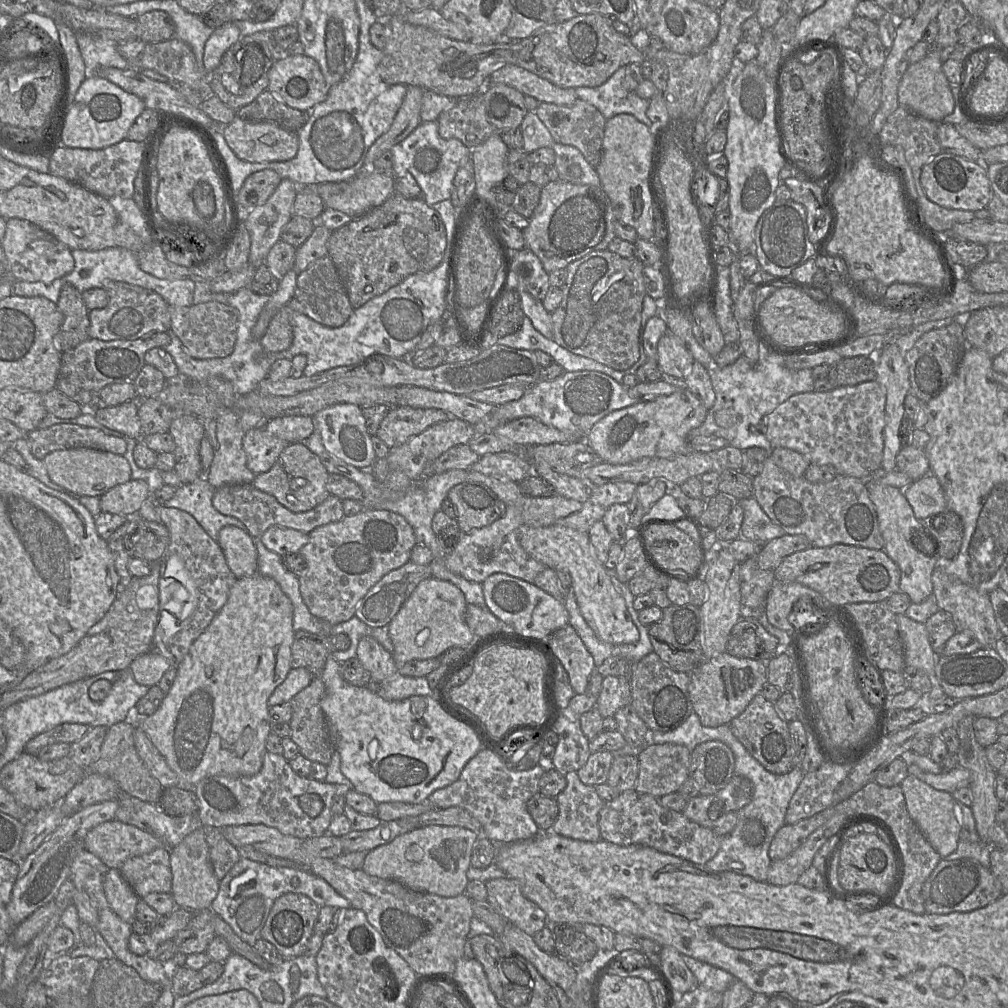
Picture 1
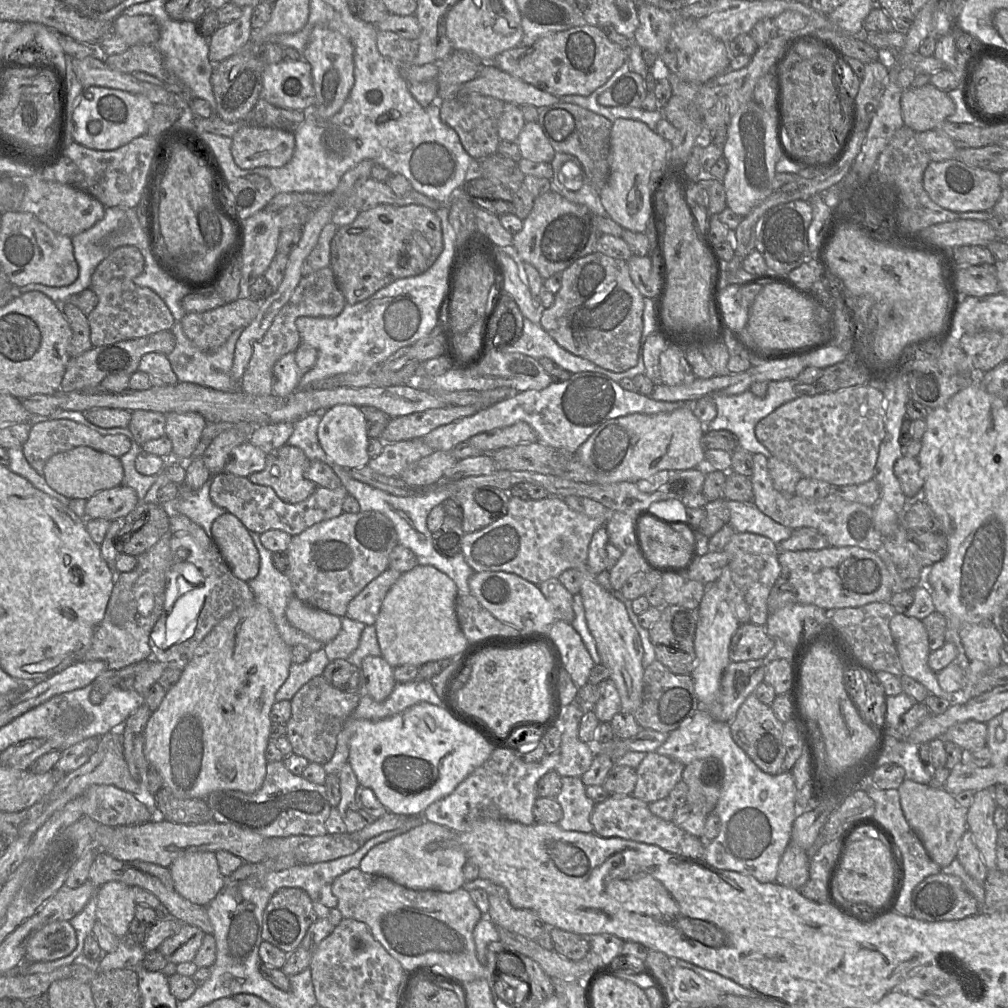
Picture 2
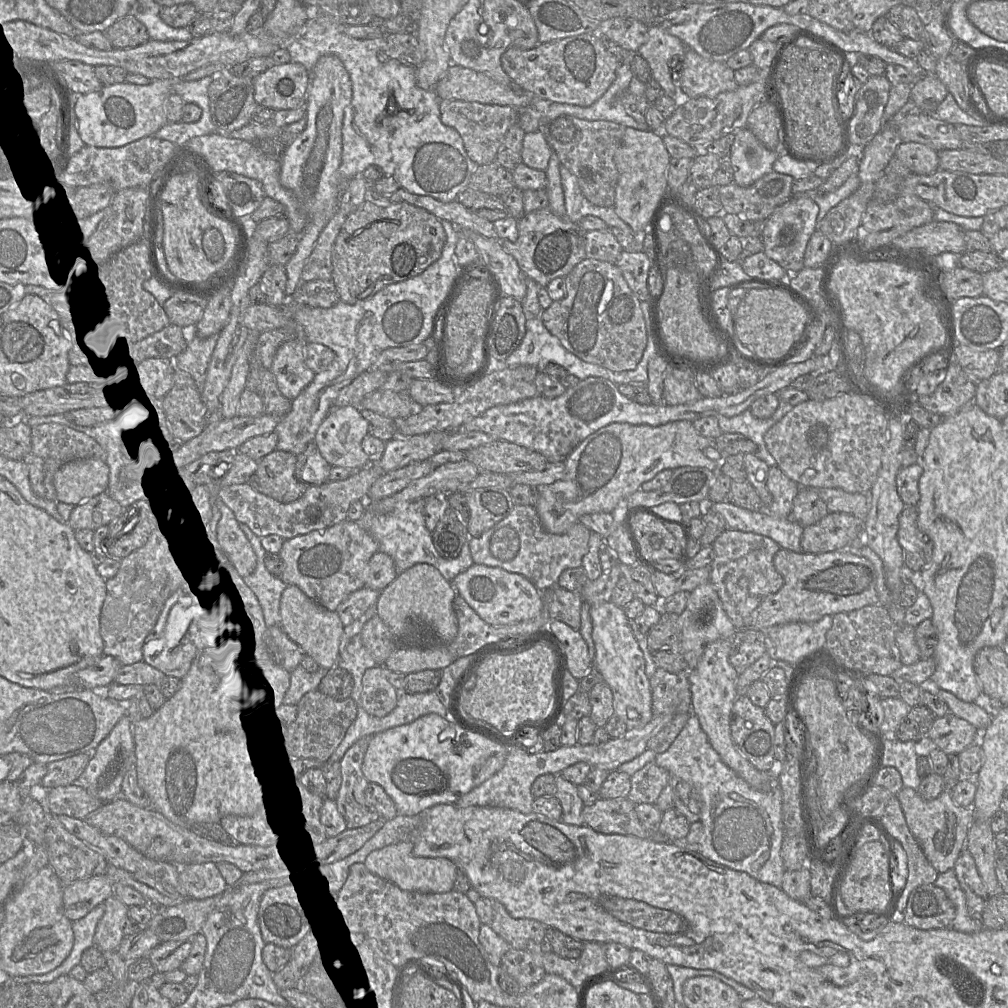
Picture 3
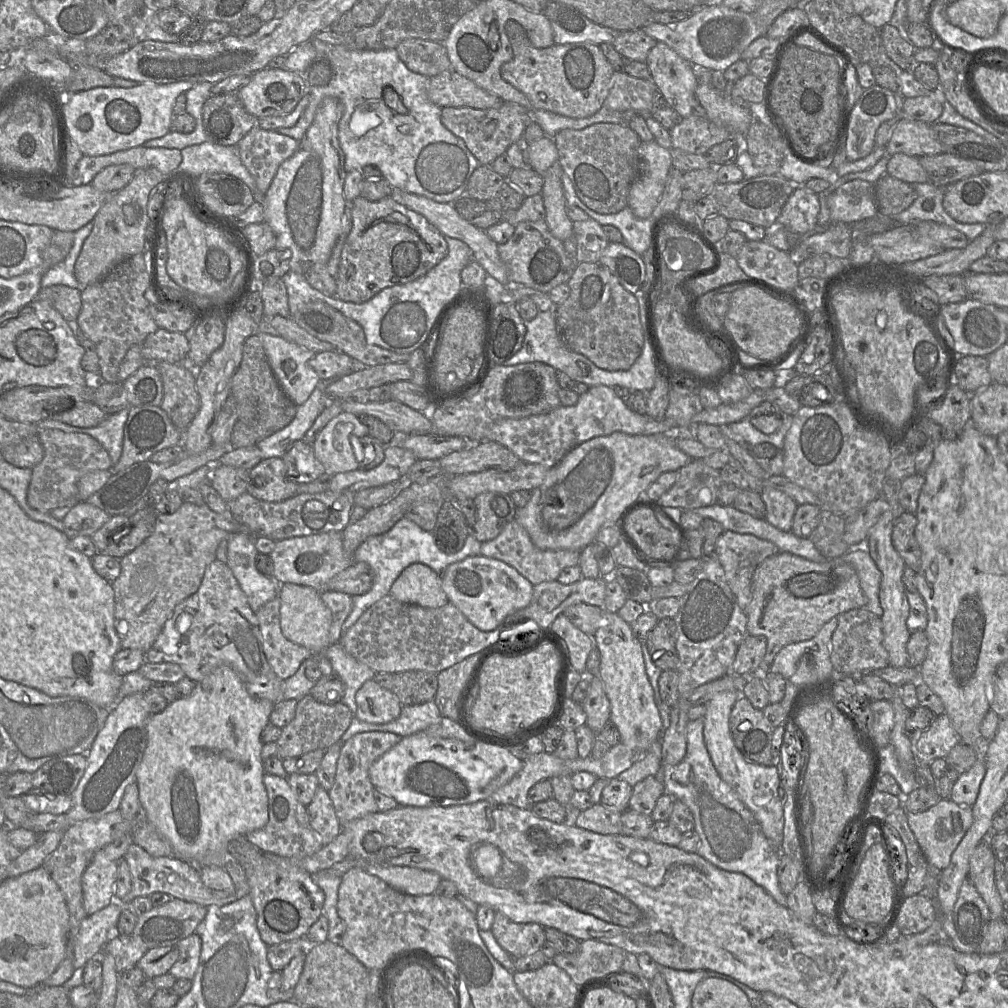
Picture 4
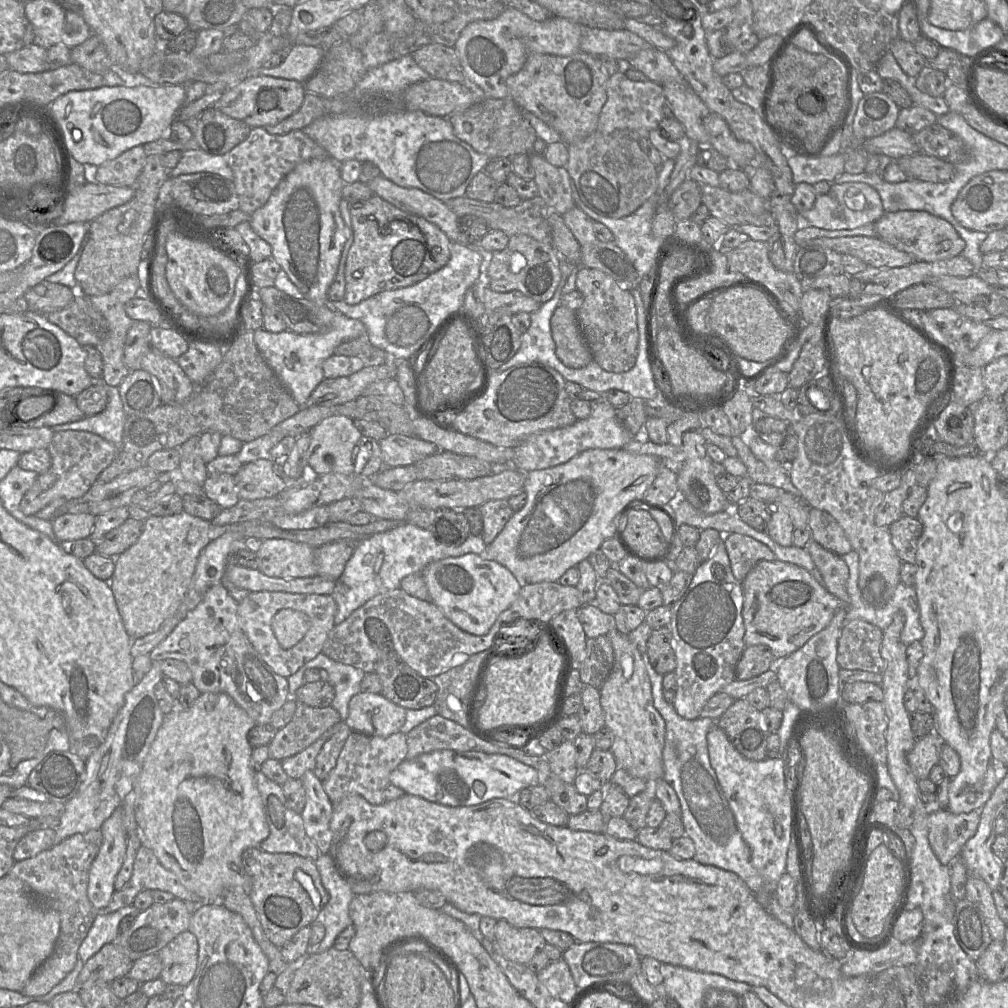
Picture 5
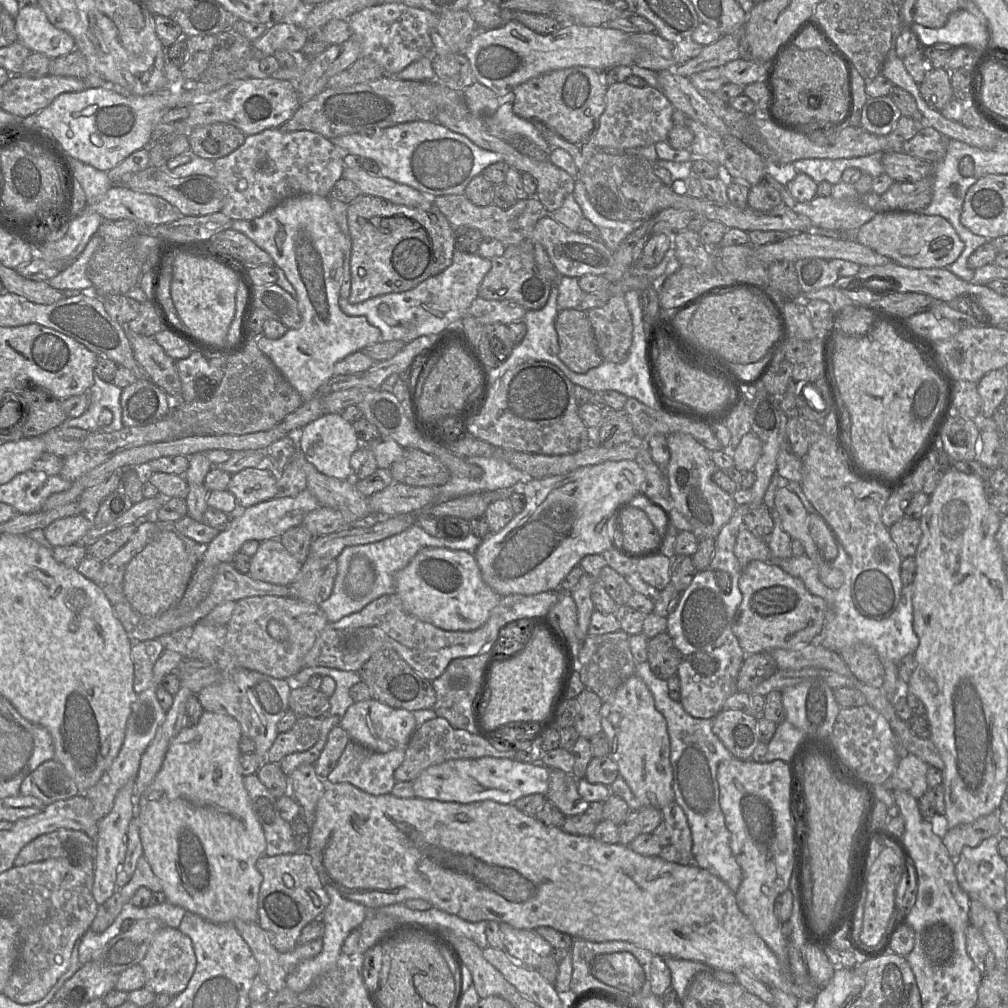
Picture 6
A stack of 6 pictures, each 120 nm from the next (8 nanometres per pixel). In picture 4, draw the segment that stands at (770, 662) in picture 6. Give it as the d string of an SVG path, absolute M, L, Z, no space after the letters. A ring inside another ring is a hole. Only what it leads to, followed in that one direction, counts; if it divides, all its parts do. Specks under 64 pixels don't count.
M746 635L737 649L731 672L740 676L757 674L766 649L766 637Z

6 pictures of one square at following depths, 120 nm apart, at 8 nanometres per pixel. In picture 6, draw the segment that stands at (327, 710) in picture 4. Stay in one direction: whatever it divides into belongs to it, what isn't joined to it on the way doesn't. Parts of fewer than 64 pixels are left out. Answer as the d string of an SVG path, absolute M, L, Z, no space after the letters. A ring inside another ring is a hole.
M299 717L293 727L278 733L268 752L268 762L280 764L281 760L295 752L304 752L319 739L322 718Z

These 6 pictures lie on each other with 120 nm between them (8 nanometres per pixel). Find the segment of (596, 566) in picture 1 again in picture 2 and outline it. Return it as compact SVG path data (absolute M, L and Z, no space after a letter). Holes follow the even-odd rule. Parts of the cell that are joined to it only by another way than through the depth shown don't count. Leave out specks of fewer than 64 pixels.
M586 565L576 568L581 574L581 589L588 629L593 636L597 651L603 664L610 673L621 699L621 710L633 713L641 706L643 696L642 664L644 649L640 636L632 624L625 605L613 593L604 589Z

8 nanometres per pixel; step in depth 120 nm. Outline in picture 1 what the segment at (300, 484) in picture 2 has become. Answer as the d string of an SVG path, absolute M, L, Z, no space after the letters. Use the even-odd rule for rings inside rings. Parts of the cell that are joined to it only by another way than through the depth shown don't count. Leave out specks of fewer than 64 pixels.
M293 442L280 453L269 471L255 475L252 484L256 489L275 497L288 510L305 512L313 509L330 495L326 488L328 476L328 471L316 454L303 442Z

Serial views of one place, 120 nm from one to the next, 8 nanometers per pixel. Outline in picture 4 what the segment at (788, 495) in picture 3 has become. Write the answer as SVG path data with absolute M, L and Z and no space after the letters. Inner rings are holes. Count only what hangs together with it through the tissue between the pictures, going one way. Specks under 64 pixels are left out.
M768 486L760 488L760 496L766 508L765 519L781 531L791 531L798 504L784 492Z

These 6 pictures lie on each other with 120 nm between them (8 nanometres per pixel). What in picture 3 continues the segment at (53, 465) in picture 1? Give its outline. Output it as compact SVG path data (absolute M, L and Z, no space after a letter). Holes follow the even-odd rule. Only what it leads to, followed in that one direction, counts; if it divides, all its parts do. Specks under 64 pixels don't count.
M80 459L63 465L54 475L57 501L74 506L107 492L110 467L99 459Z

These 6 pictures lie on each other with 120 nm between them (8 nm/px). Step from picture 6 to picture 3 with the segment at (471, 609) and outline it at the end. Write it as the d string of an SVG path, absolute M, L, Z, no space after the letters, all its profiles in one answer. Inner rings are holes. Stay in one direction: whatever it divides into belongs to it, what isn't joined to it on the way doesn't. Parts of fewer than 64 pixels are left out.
M473 564L452 581L457 594L488 624L504 626L533 619L544 608L543 593L521 574L511 573L499 567Z

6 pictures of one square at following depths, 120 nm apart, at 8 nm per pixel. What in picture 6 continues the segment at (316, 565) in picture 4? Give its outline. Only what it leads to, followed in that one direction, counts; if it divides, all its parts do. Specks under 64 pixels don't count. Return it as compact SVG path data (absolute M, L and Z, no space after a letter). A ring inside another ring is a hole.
M269 539L260 542L256 553L251 556L248 575L255 580L289 585L296 578L301 567L302 564L286 550L280 539Z

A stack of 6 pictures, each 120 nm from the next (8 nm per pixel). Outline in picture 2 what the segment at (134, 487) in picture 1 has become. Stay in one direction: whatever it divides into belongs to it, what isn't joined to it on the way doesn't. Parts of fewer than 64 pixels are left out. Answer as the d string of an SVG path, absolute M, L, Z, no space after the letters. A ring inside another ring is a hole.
M119 485L98 492L90 497L85 505L85 518L102 518L113 521L124 518L139 503L136 491L128 486Z

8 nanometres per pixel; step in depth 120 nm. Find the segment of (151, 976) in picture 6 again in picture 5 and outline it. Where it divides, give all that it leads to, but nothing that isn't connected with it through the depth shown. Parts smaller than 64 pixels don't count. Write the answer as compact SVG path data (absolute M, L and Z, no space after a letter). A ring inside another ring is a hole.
M182 932L156 954L162 962L159 978L164 983L183 987L190 983L198 962L198 941L194 934Z

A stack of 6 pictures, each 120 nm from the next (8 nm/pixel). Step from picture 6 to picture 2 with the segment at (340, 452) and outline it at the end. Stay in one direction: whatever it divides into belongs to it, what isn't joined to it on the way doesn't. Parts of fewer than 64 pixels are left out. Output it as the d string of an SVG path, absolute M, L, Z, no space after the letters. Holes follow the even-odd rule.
M336 405L321 413L321 421L317 429L320 446L336 464L347 469L361 468L371 460L367 448L369 437L366 421L361 409L354 405Z

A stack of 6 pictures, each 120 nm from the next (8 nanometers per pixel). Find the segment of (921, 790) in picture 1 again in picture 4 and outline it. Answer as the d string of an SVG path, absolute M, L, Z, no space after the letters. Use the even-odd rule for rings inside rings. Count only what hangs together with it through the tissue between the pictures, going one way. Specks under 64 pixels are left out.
M941 799L937 804L920 813L906 812L910 829L927 862L937 870L945 869L952 853L973 823L970 806L958 805L950 799Z

